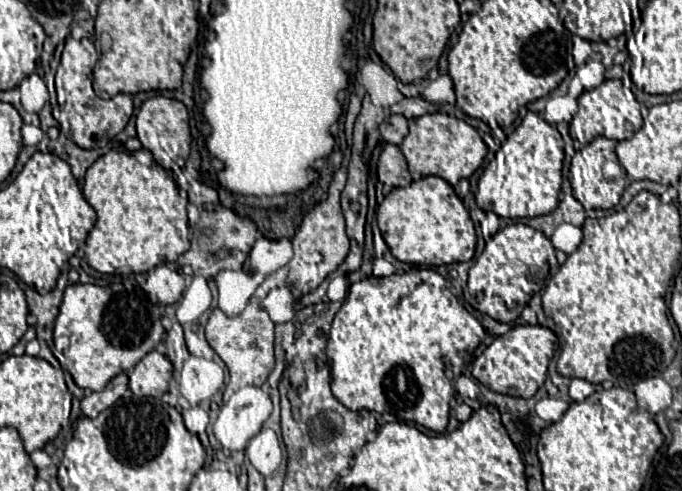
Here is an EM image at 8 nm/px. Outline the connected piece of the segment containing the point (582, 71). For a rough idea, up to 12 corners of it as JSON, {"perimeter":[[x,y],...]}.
{"perimeter":[[599,61],[579,67],[569,85],[577,94],[598,87],[606,69]]}

